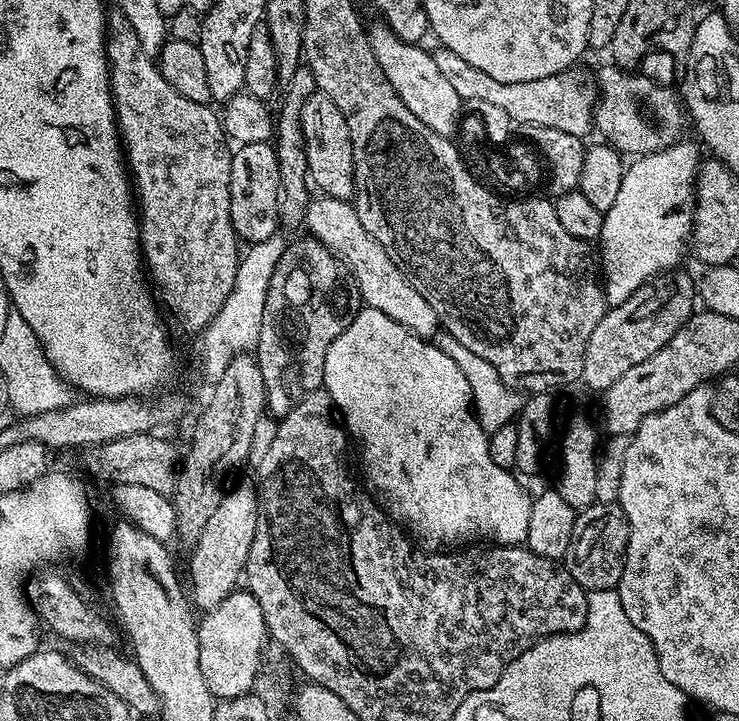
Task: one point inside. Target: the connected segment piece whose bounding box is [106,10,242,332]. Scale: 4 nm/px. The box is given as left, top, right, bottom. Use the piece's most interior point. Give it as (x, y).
(177, 154)

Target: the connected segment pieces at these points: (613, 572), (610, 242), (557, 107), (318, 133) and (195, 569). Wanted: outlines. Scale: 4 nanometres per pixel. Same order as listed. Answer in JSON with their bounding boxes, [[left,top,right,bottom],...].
[[562,502,628,593],[598,142,702,305],[432,46,594,137],[302,90,354,201],[188,488,257,610]]

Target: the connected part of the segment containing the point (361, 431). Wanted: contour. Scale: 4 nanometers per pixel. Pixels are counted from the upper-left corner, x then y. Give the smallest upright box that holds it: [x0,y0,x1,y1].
[323,306,533,550]

